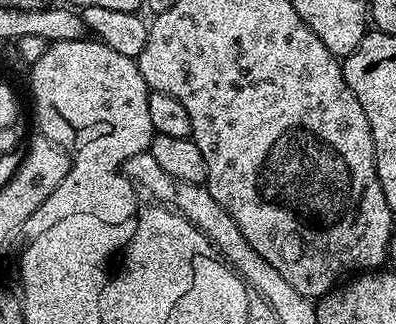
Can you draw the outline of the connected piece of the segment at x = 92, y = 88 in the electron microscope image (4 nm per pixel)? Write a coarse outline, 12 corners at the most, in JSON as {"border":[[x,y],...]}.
{"border":[[58,40],[30,66],[39,135],[149,151],[140,65]]}

